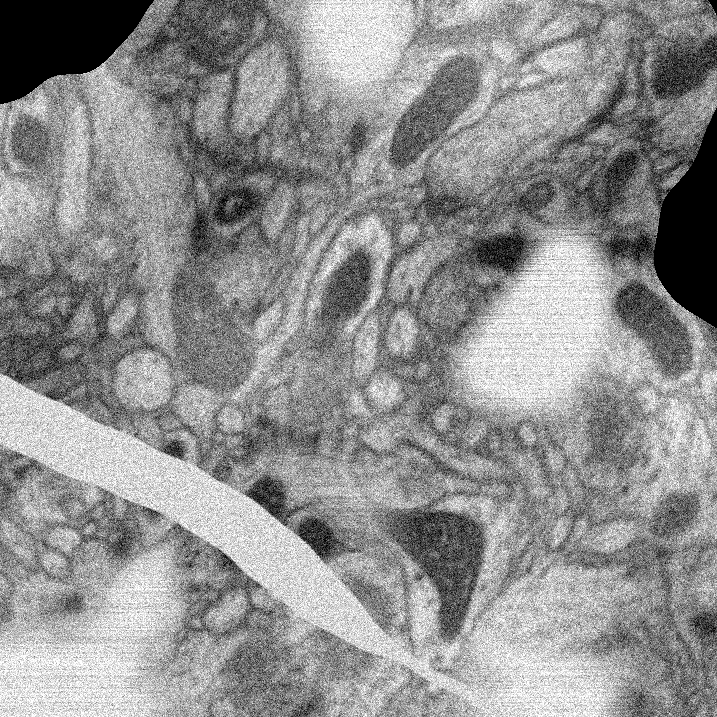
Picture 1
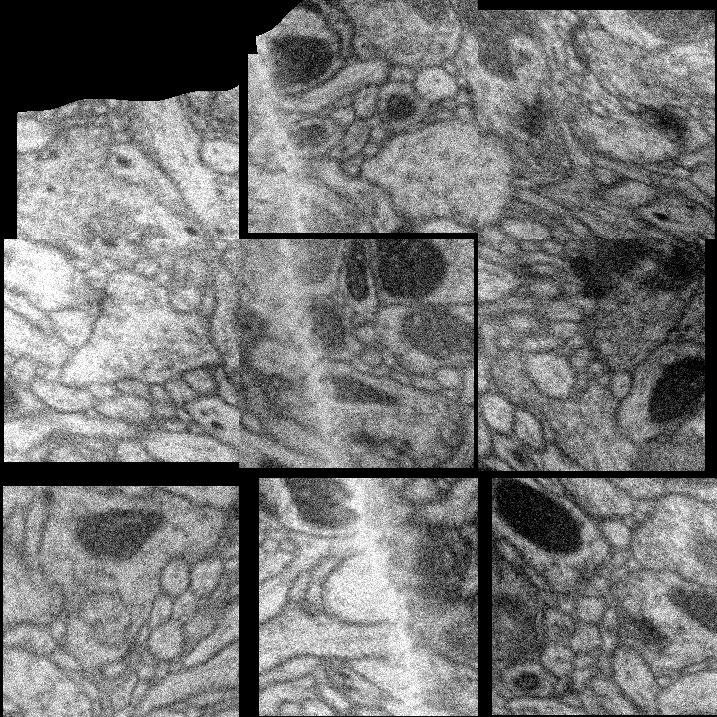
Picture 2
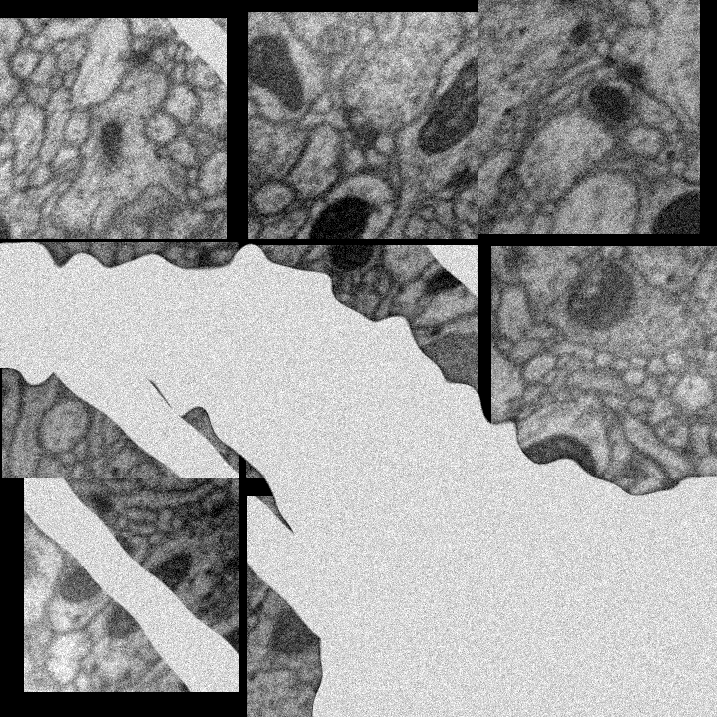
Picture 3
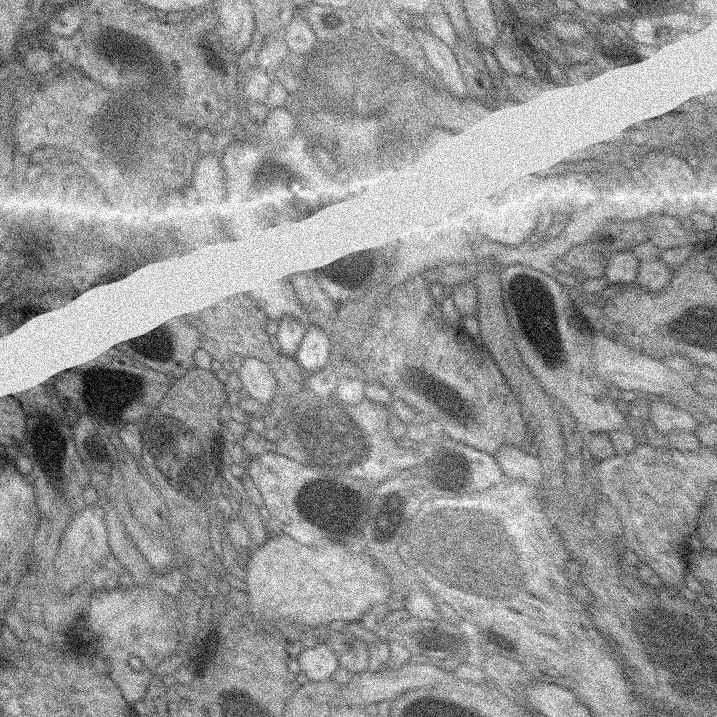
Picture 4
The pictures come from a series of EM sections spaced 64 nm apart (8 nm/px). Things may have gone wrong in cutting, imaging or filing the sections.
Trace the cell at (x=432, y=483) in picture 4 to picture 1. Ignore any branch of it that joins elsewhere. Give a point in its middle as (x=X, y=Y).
(x=314, y=536)

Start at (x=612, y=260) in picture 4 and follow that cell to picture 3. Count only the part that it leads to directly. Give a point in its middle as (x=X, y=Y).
(x=180, y=101)

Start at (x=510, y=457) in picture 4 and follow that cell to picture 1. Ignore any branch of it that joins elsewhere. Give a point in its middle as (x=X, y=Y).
(x=227, y=615)

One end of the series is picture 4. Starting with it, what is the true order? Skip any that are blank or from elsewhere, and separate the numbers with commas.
4, 2, 3, 1

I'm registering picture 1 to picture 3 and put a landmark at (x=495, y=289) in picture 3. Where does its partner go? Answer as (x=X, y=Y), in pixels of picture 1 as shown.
(x=645, y=546)

